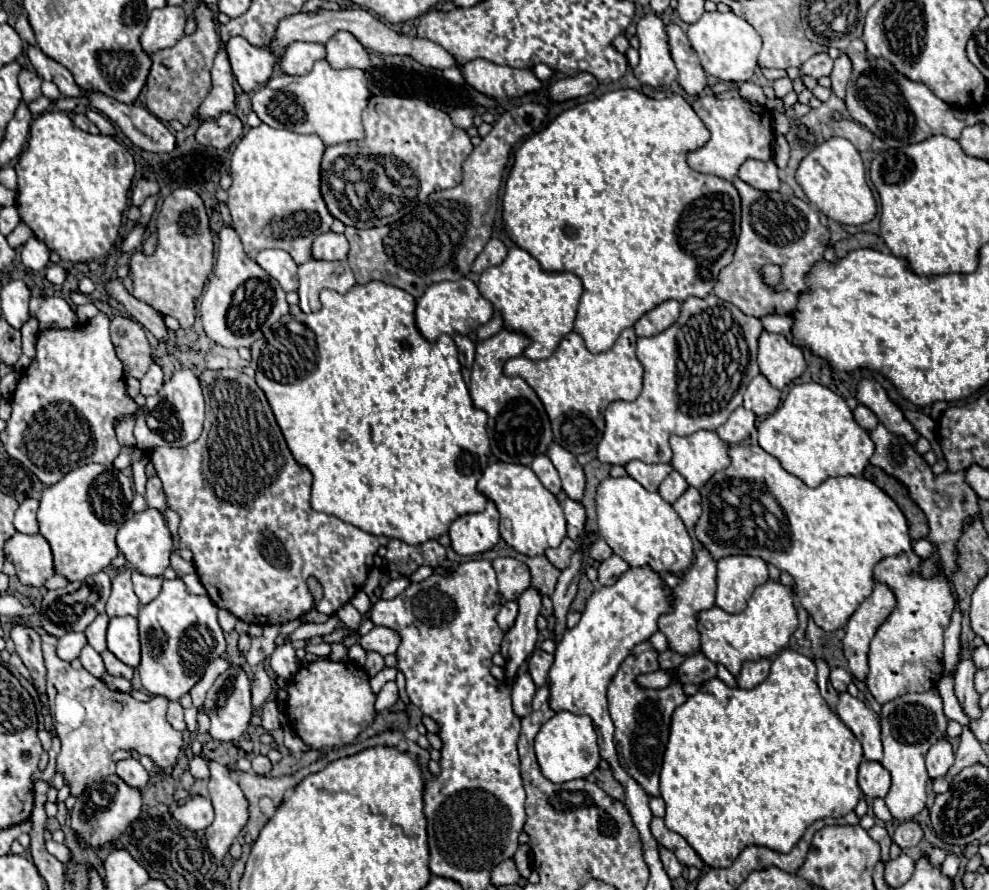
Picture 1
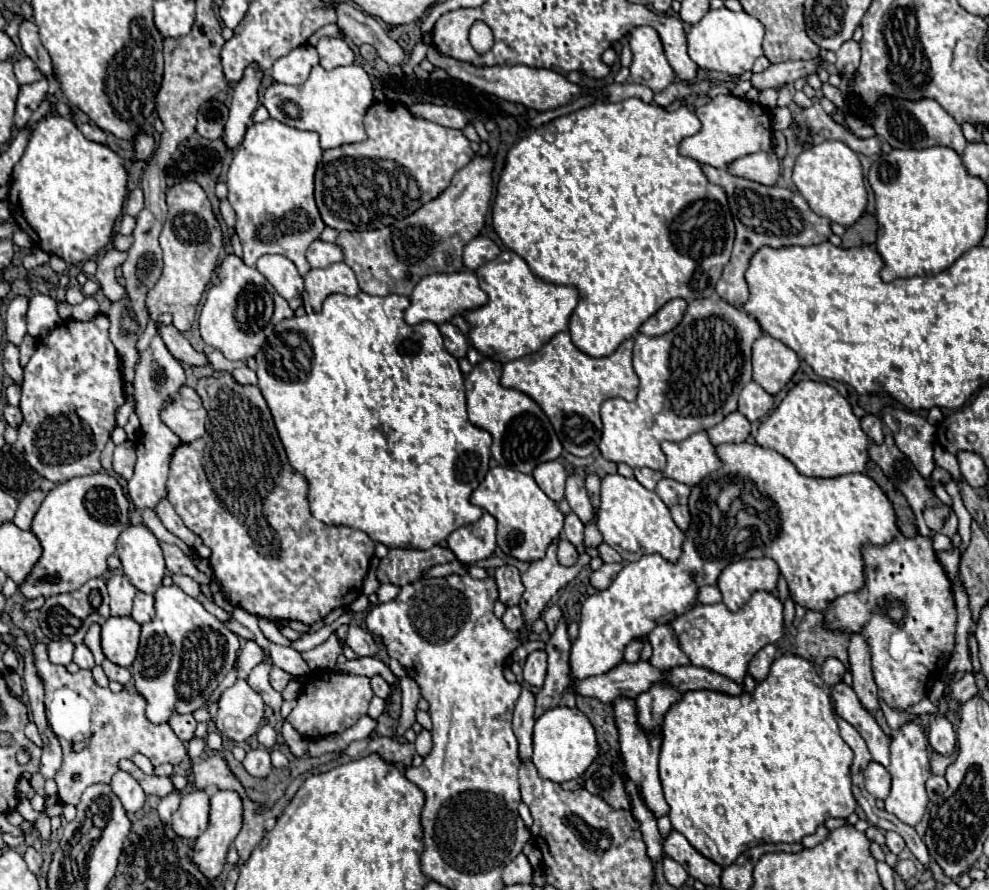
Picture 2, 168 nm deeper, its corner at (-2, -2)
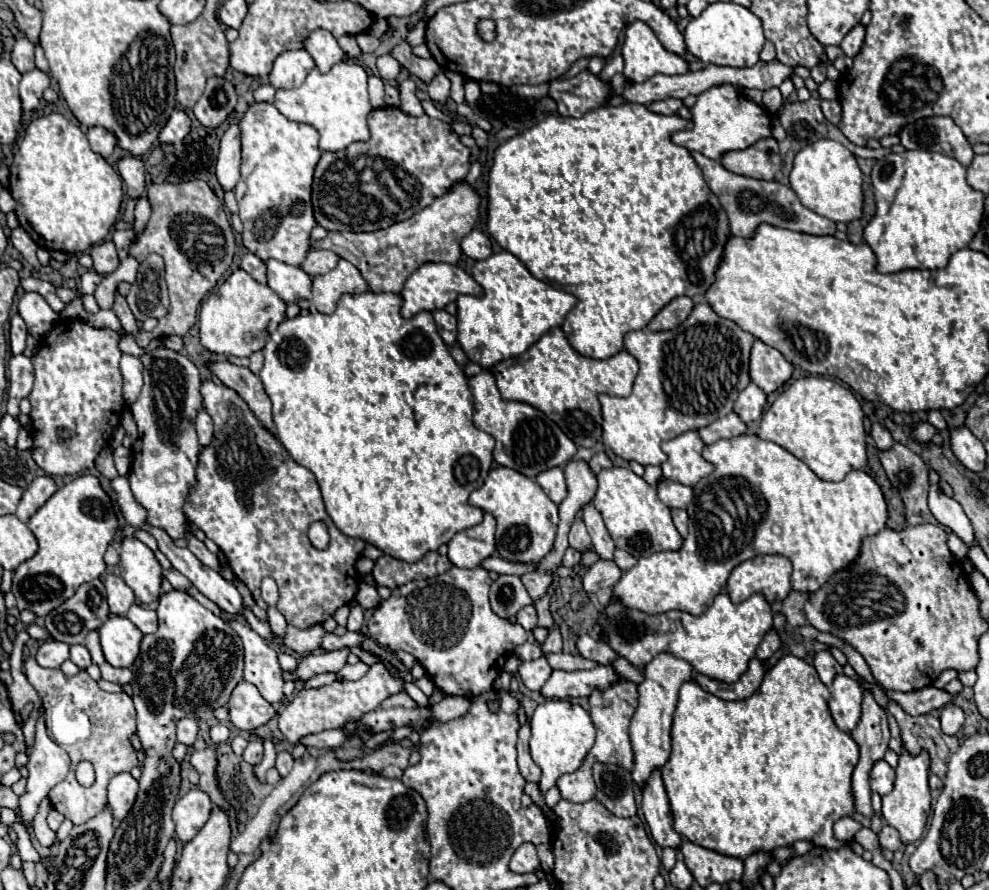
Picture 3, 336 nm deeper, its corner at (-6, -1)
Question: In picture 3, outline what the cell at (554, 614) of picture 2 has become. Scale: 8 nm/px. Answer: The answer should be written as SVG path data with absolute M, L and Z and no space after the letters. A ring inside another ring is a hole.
M553 627L553 629L549 631L549 637L547 637L547 641L541 645L541 649L543 649L543 655L547 657L549 653L559 653L559 651L561 651L561 645L563 645L563 641L561 641L561 633L557 631L557 627Z

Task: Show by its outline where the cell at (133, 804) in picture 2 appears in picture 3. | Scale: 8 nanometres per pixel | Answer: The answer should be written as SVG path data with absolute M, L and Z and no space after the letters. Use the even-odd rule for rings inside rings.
M119 773L111 779L109 787L107 787L107 805L113 813L113 819L117 821L123 821L129 813L129 809L133 807L135 803L135 797L137 797L137 781L131 777L131 773Z

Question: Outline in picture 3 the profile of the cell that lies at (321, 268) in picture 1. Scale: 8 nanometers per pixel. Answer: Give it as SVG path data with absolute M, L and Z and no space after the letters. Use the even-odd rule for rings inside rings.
M339 259L339 265L333 271L313 279L313 303L319 313L333 313L343 293L365 291L369 291L367 281L361 277L359 269L345 259Z

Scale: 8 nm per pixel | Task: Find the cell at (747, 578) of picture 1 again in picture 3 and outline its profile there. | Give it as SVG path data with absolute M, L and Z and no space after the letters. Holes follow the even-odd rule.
M763 555L737 565L727 579L727 591L733 603L741 603L753 593L761 593L769 603L783 601L791 591L789 575L791 561L787 557Z

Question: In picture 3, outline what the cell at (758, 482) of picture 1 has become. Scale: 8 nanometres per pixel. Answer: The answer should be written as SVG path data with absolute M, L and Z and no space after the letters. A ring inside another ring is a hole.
M741 435L705 445L703 459L713 463L715 469L709 477L701 479L693 487L695 495L687 507L689 535L685 537L681 549L657 551L649 557L641 557L633 569L621 575L611 597L619 599L625 607L641 609L645 613L681 609L691 615L703 615L713 603L715 595L727 583L731 569L763 553L785 555L793 563L793 589L811 593L817 591L833 573L855 561L863 537L875 535L885 527L887 505L883 493L865 471L851 471L843 481L837 483L823 481L801 459L777 443L763 441L757 435Z

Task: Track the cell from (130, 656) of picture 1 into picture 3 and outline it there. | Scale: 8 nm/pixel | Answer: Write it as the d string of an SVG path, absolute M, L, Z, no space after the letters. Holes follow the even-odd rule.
M111 617L99 629L101 647L113 667L131 667L139 655L143 633L127 617Z

